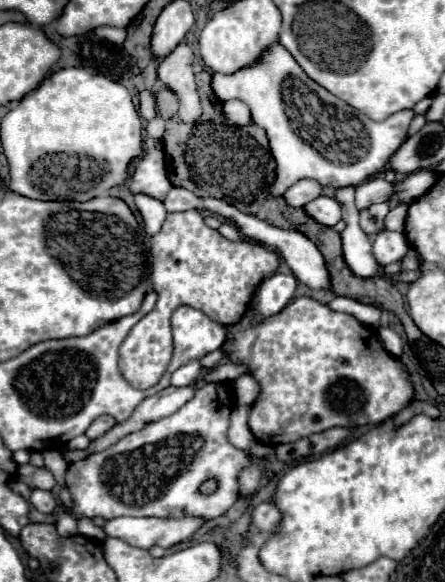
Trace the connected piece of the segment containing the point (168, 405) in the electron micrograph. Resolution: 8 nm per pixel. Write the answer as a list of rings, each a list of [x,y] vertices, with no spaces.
[[[188,385],[188,387],[166,387],[164,391],[156,393],[154,397],[148,397],[146,401],[142,401],[142,405],[138,405],[138,409],[134,411],[134,417],[130,417],[130,421],[124,421],[122,425],[114,425],[114,429],[110,429],[110,433],[94,439],[86,451],[66,451],[64,459],[68,463],[74,463],[74,461],[88,457],[90,453],[96,453],[96,451],[102,451],[102,449],[114,445],[116,441],[120,441],[128,433],[142,429],[150,421],[158,421],[162,417],[168,417],[170,413],[180,409],[186,401],[190,401],[194,397],[194,393],[196,393],[196,389],[192,385]]]

